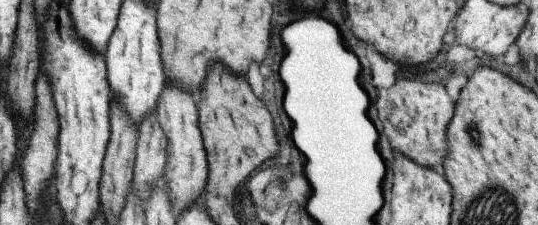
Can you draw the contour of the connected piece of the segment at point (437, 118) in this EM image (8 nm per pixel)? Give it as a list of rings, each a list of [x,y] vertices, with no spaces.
[[[400,79],[392,88],[378,90],[376,110],[378,110],[378,120],[382,122],[383,133],[386,135],[394,155],[409,158],[414,164],[429,169],[433,169],[436,164],[441,164],[442,159],[446,156],[446,126],[452,118],[452,102],[442,85]]]

